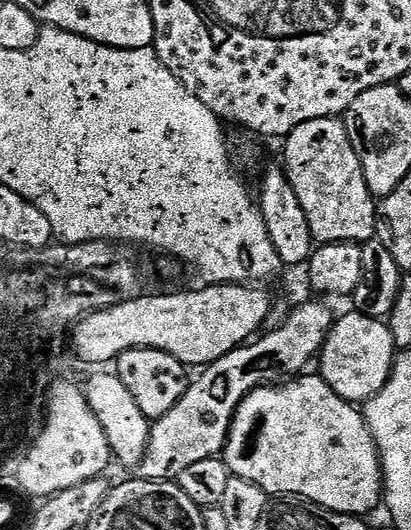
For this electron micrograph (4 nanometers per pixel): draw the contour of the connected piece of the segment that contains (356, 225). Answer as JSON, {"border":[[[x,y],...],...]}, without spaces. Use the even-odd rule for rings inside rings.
{"border":[[[339,118],[306,121],[306,125],[298,125],[298,129],[291,131],[283,143],[282,170],[294,193],[298,193],[298,201],[302,201],[313,240],[317,244],[363,245],[377,238],[378,203],[366,185],[362,161],[354,153],[354,145],[350,145],[343,122]]]}

